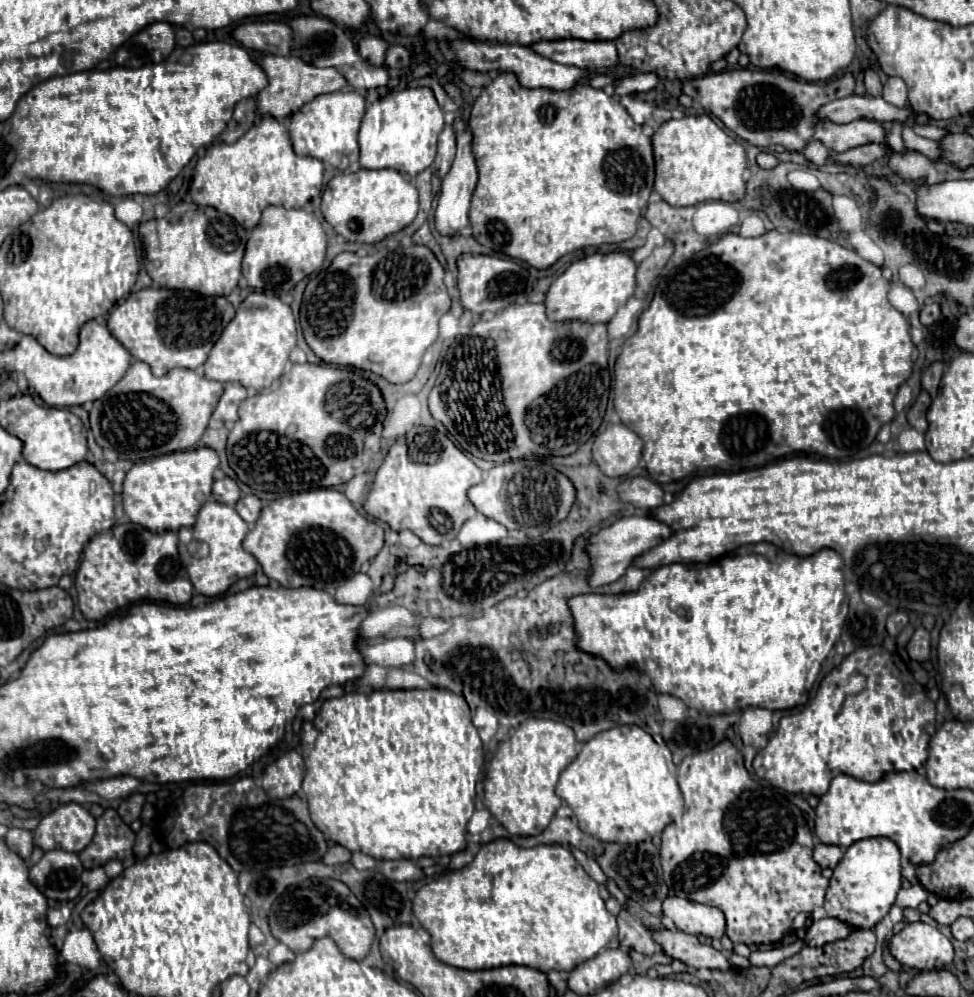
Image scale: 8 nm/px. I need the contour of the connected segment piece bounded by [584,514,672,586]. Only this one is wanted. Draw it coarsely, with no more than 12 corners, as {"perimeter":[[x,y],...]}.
{"perimeter":[[650,514],[592,534],[590,586],[616,582],[672,530]]}

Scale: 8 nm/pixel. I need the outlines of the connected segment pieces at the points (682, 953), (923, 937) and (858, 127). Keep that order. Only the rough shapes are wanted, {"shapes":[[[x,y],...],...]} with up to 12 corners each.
{"shapes":[[[660,930],[654,940],[688,968],[730,970],[730,960],[696,936]],[[926,922],[906,924],[888,940],[908,968],[940,970],[952,942]],[[874,120],[816,124],[814,138],[844,152],[864,144],[886,144]]]}

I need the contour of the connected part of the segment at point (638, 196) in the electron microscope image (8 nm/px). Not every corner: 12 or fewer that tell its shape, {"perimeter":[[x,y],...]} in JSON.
{"perimeter":[[502,72],[472,234],[550,268],[634,236],[652,142],[586,84]]}

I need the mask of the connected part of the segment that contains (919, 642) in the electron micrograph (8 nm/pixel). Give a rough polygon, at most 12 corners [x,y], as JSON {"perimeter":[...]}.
{"perimeter":[[918,628],[908,652],[914,660],[930,654],[930,634]]}

